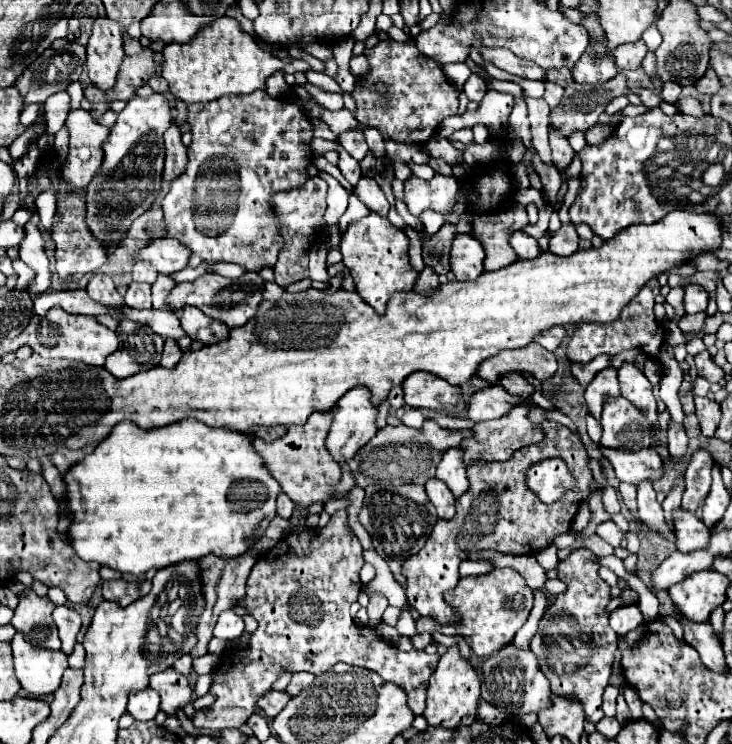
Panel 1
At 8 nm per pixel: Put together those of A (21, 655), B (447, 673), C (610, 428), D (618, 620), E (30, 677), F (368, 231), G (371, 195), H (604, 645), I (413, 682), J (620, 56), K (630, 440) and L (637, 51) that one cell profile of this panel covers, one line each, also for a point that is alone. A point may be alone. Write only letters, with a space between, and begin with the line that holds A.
A E
B
C K
D
F
G
H
I
J L

